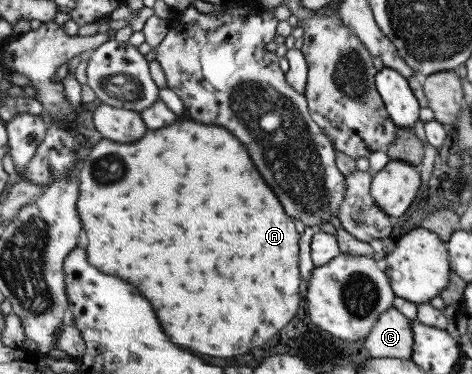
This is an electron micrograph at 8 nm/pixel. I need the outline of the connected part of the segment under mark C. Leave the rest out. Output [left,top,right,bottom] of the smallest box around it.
[362,308,412,358]

